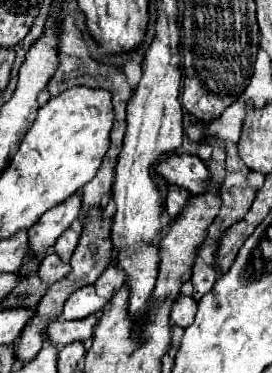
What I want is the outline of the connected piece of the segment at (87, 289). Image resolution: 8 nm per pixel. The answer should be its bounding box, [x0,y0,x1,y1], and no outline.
[63,286,107,320]

